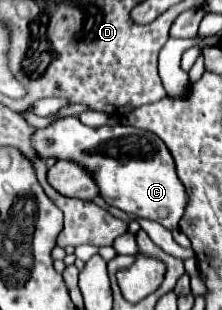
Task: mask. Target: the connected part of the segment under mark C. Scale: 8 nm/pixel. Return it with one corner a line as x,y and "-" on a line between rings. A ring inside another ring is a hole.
63,117
63,119
53,121
45,129
37,129
31,135
31,145
41,159
49,159
49,157
63,159
63,161
77,163
85,171
89,171
89,175
97,183
99,195
103,197
103,201
107,205
117,207
117,209
121,209
129,215
153,219
167,229
177,229
177,223
179,223
179,219
183,215
183,209
185,209
185,203
187,203
187,195
185,195
185,189
183,189
181,181
177,179
173,157
169,155
165,143
161,143
161,139
157,139
157,135
153,135
149,131
141,131
137,127
129,127
129,125
113,125
113,127
91,129
91,127
83,125
77,117
-
45,139
51,139
53,143
39,149
39,143
45,141

